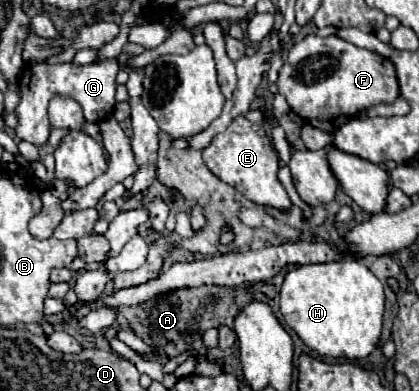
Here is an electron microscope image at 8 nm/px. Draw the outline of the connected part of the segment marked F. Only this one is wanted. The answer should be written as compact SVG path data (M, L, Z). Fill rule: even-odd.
M306 36L294 44L278 76L278 90L292 112L314 128L336 132L344 122L376 104L392 104L400 96L394 64L370 50L358 48L338 36Z

